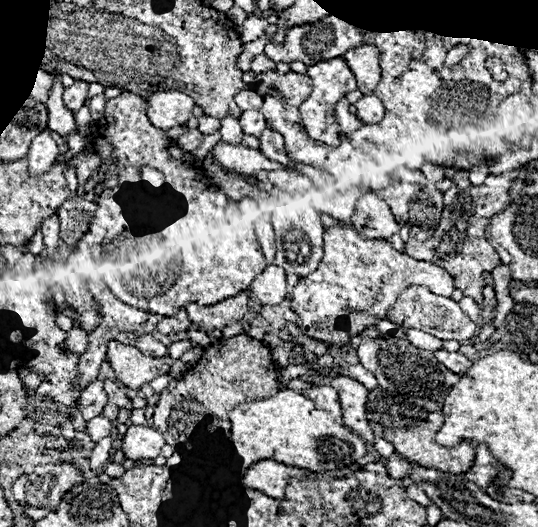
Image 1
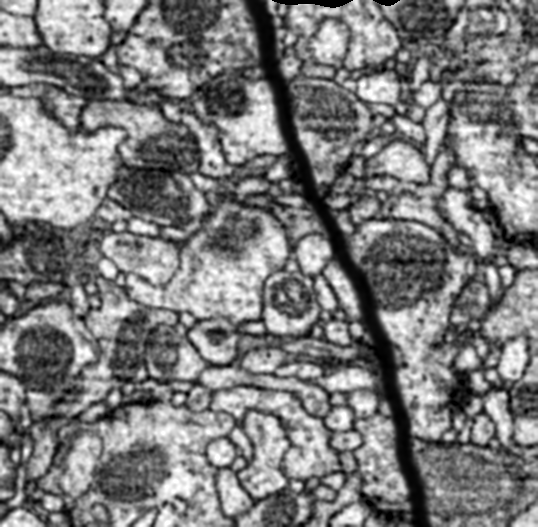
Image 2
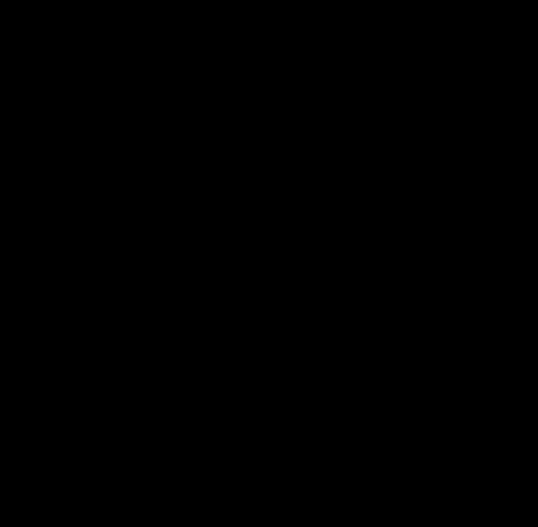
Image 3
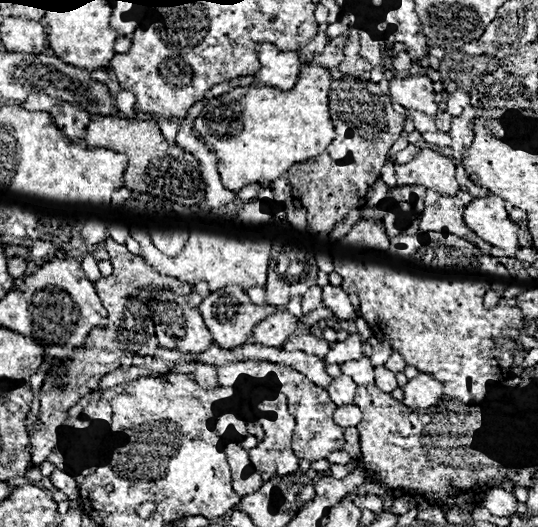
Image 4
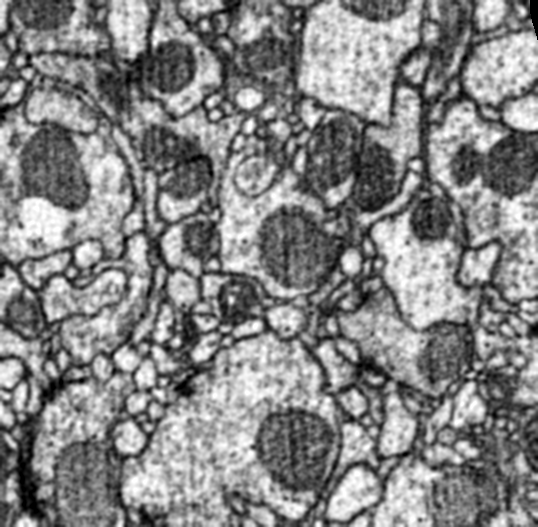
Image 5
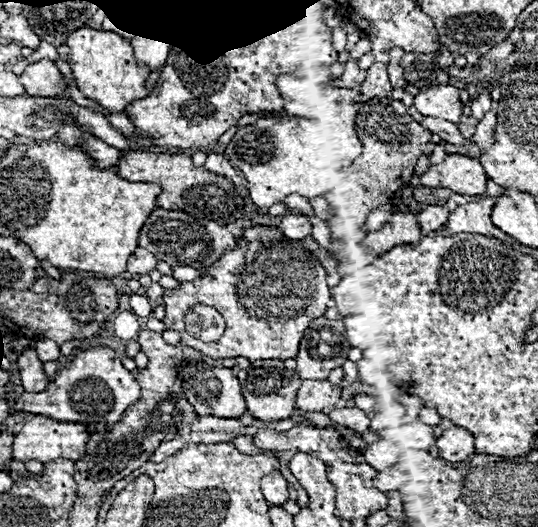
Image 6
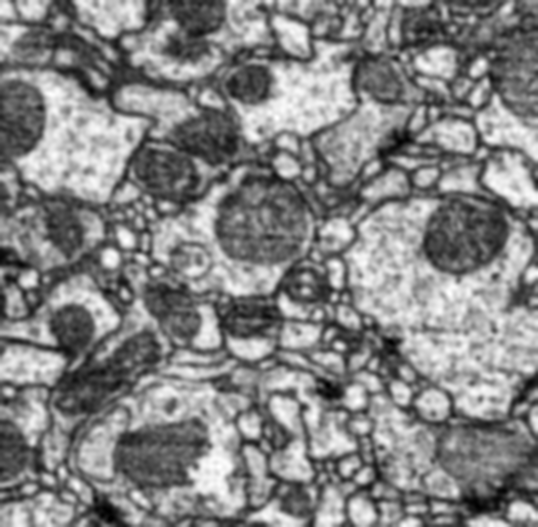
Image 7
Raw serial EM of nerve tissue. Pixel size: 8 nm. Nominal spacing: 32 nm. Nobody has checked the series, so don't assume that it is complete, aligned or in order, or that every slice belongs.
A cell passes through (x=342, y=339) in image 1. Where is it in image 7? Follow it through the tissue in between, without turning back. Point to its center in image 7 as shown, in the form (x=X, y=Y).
(x=255, y=226)

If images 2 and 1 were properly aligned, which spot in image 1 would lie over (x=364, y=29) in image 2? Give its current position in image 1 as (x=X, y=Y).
(x=146, y=504)

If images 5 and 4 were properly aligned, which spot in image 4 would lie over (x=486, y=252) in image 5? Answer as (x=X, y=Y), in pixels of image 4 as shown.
(x=264, y=54)

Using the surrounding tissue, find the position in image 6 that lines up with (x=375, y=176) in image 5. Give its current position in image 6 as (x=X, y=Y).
(x=207, y=201)

